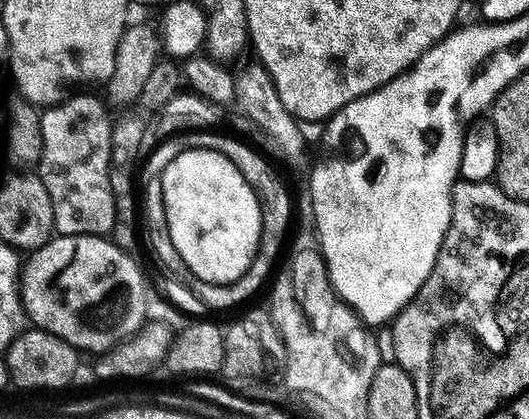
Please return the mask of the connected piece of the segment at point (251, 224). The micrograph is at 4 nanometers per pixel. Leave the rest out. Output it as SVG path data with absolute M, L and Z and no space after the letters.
M184 150L161 173L163 204L171 244L199 280L227 284L239 280L257 255L261 239L259 200L231 160L211 150Z

